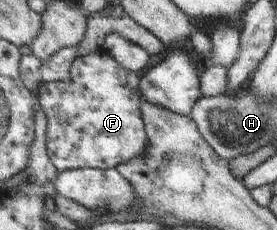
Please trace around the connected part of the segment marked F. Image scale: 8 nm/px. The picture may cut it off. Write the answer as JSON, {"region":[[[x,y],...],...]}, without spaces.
{"region":[[[103,48],[98,53],[77,57],[72,63],[71,82],[44,82],[37,90],[41,110],[47,118],[47,152],[59,171],[78,169],[106,170],[116,168],[146,154],[150,138],[147,137],[146,122],[142,118],[138,80]]]}

